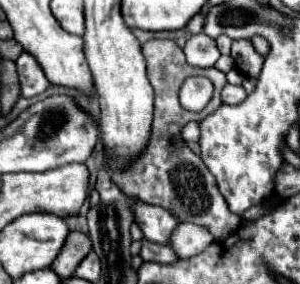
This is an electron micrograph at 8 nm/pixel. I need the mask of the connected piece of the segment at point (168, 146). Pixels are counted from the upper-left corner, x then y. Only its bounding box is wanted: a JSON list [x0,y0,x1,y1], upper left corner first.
[106,39,242,241]

